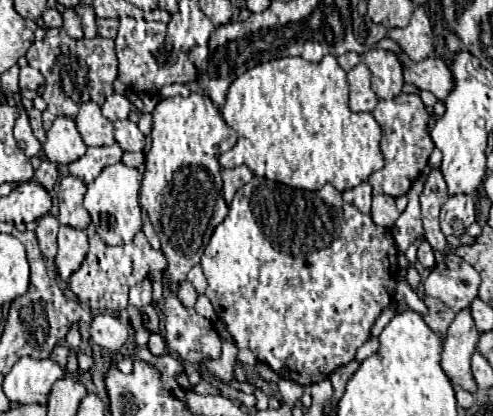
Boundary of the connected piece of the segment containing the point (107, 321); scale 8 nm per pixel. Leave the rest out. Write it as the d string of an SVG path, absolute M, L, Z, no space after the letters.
M99 314L91 322L91 342L115 354L127 342L127 328L115 316Z

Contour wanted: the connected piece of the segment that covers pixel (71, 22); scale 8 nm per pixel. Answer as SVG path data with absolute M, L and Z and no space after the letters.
M67 8L63 10L63 28L65 32L75 38L75 40L81 40L83 38L83 30L81 30L81 22L79 22L79 16L73 8Z

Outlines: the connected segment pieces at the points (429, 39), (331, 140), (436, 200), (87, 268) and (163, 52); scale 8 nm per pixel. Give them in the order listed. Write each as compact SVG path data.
M417 6L411 22L405 28L389 30L389 38L395 40L413 62L425 60L433 50L433 30L427 10L423 6Z
M331 54L323 56L321 62L307 62L301 56L275 58L247 70L233 80L227 92L227 102L221 108L225 122L237 132L237 144L219 156L221 168L247 164L257 176L303 190L319 190L325 184L333 184L343 192L359 186L371 172L383 168L383 154L379 150L381 128L373 114L353 112L347 102L349 88L345 70L339 68Z
M431 170L425 182L425 188L419 196L421 200L421 220L425 230L425 240L431 244L435 252L445 254L447 250L447 238L443 236L439 228L439 210L447 202L447 184L439 170Z
M91 224L87 228L89 236L89 254L85 256L81 268L71 274L67 288L77 296L79 302L87 304L95 312L105 312L105 310L121 310L127 308L127 292L137 282L133 276L133 250L135 244L123 246L107 246L101 242L101 236L97 234L95 226Z
M121 18L119 32L115 38L115 54L119 60L119 80L131 90L155 94L166 85L189 84L197 80L197 68L191 62L189 54L177 50L177 56L174 56L172 47L165 42L165 30L167 24L163 22Z

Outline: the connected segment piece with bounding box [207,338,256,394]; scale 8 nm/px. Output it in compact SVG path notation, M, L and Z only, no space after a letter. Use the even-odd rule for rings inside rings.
M233 338L225 340L221 360L209 360L207 368L220 381L228 382L228 385L243 391L245 394L253 394L254 389L256 389L255 385L253 386L252 383L237 382L233 376L234 365L237 362L237 352L239 352L239 348L237 348L235 340Z

